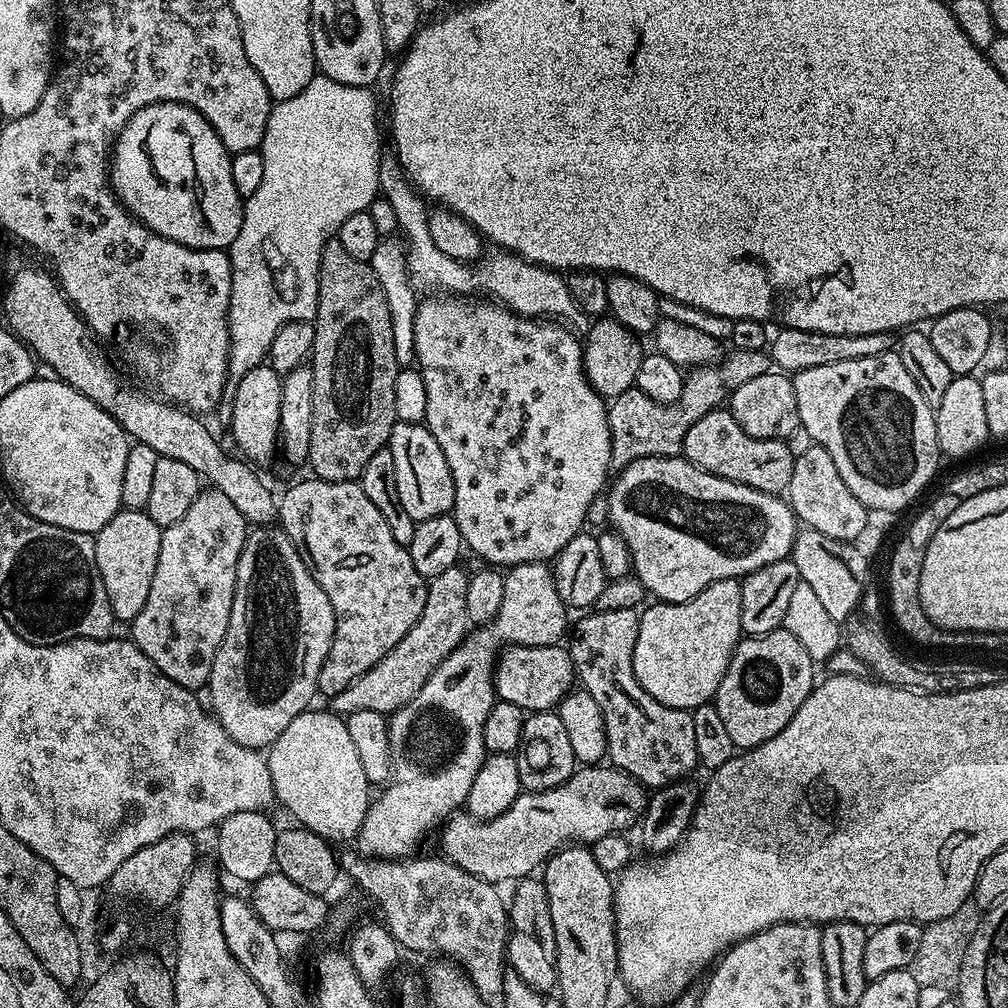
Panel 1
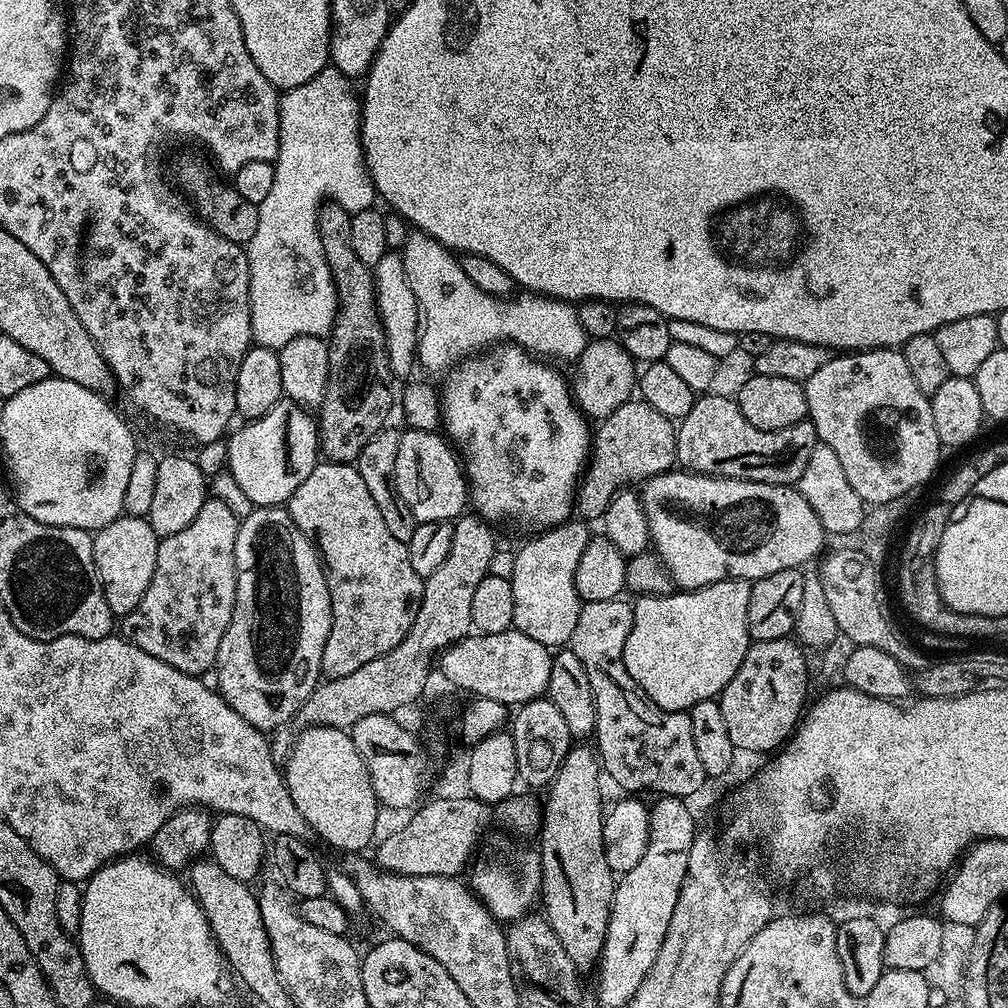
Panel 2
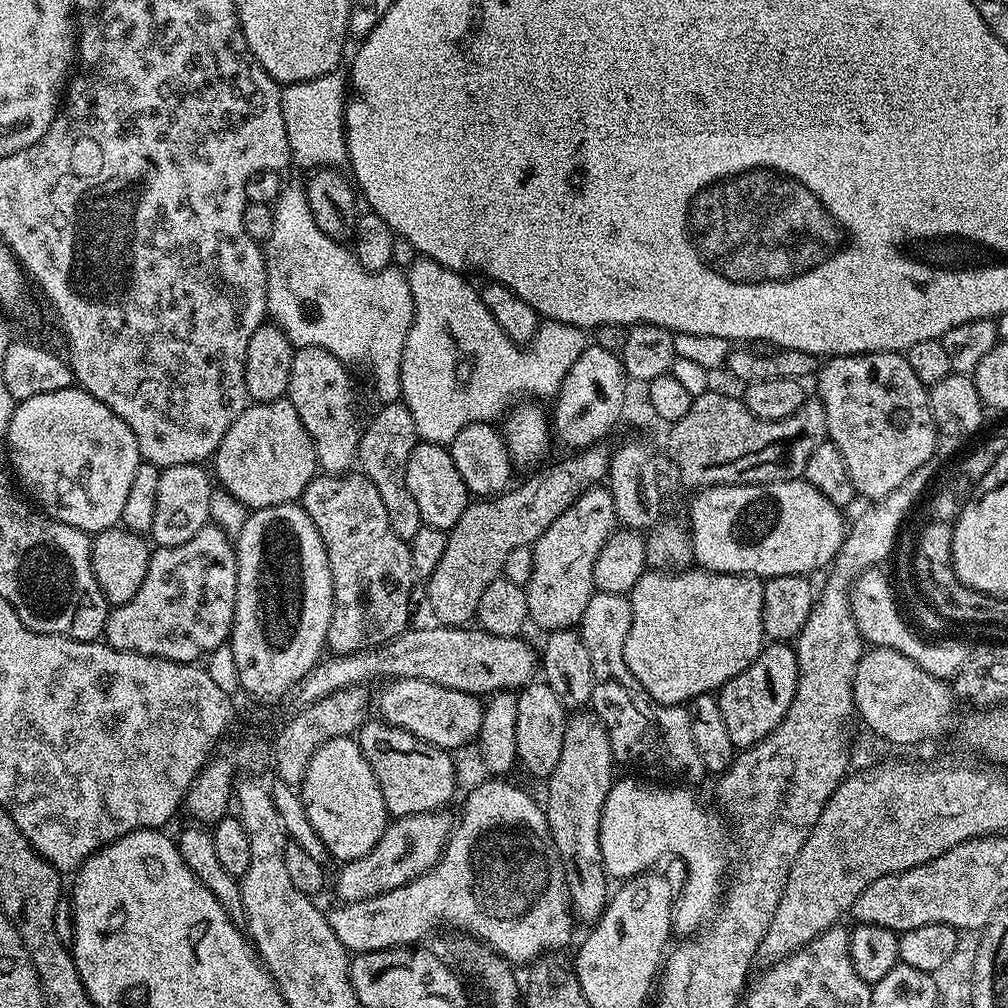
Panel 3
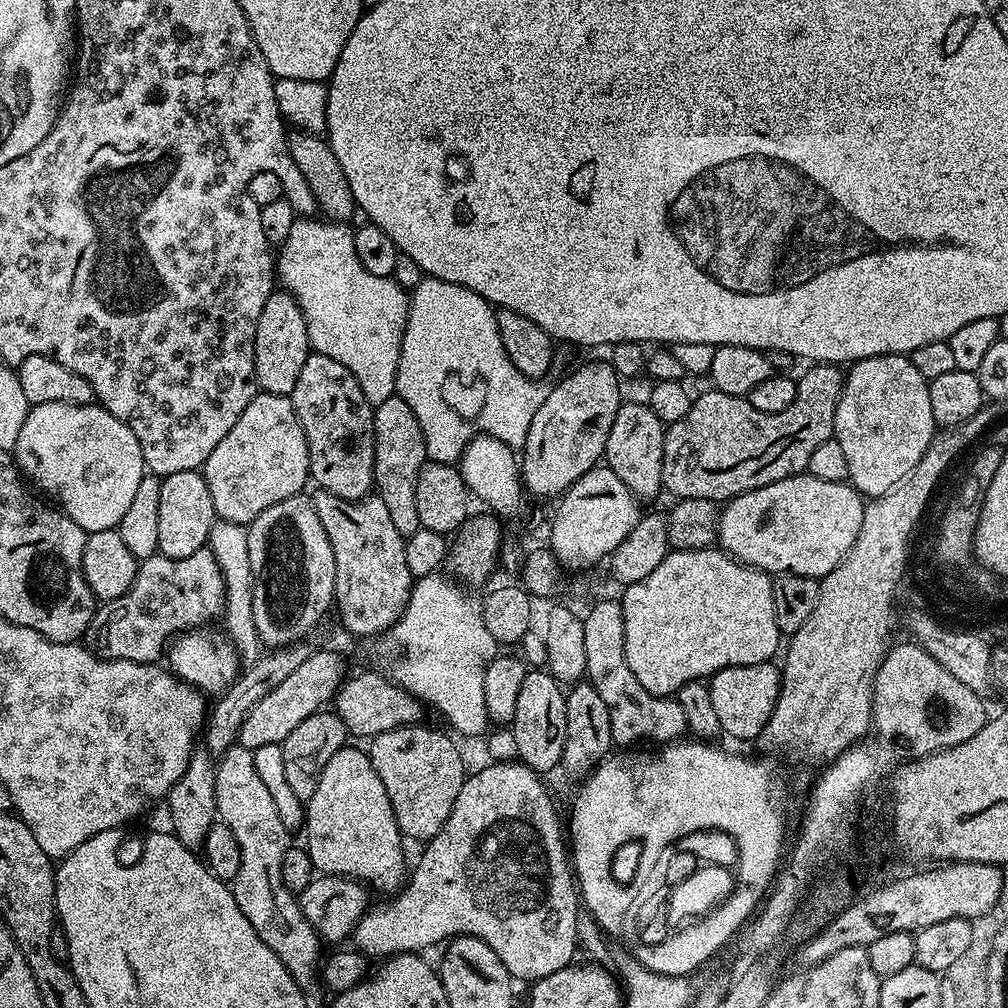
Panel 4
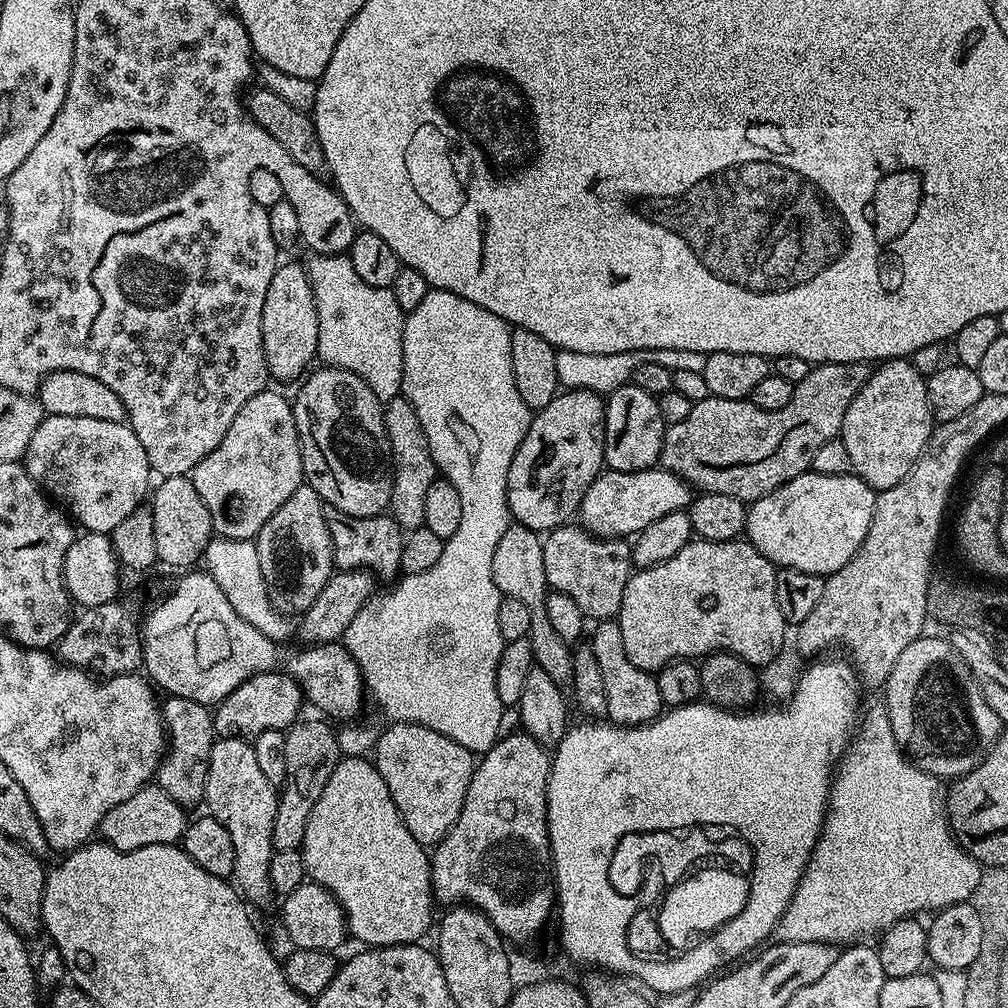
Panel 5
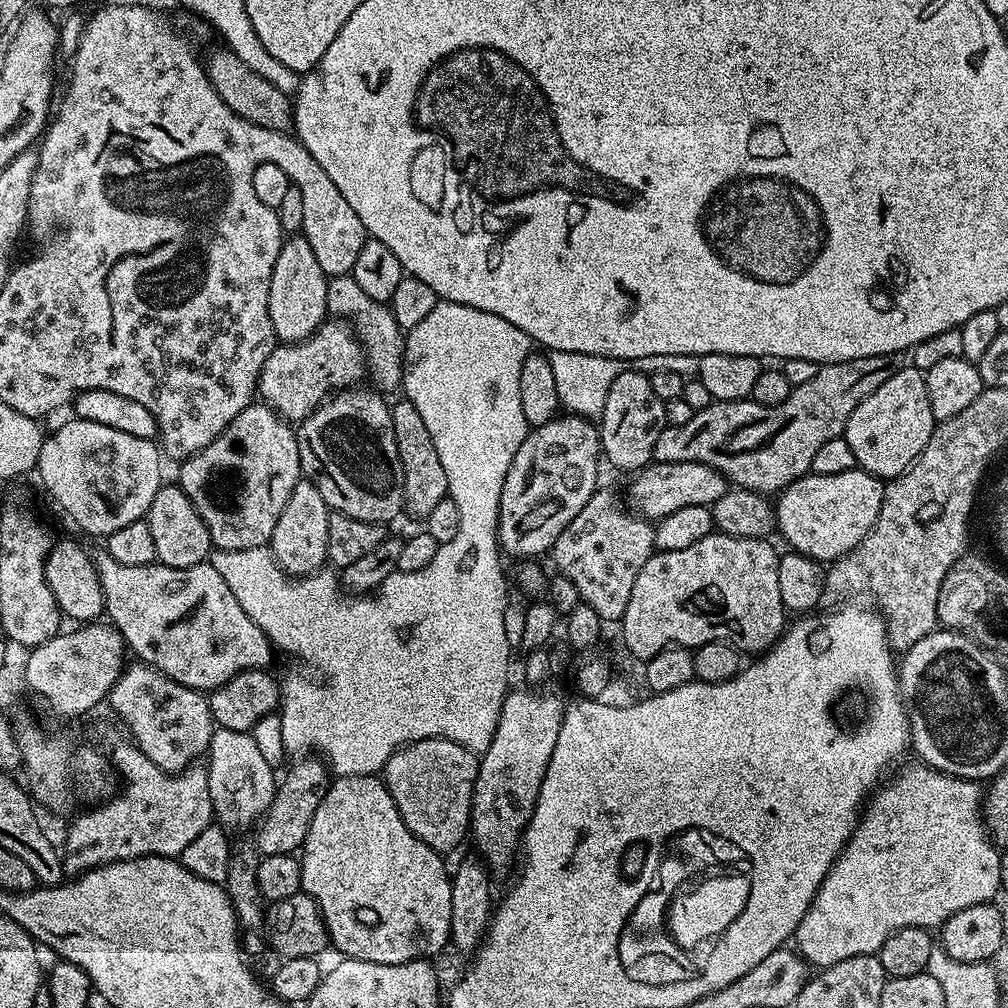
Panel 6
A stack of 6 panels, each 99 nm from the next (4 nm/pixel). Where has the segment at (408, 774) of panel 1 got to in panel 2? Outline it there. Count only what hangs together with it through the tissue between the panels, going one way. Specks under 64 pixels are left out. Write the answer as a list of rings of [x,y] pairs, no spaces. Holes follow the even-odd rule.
[[[572,518],[557,528],[541,531],[520,549],[515,549],[511,578],[514,590],[512,628],[515,631],[530,634],[530,638],[549,646],[564,646],[571,641],[582,607],[574,586],[574,570],[578,568],[578,558],[590,539],[587,527],[587,523]]]

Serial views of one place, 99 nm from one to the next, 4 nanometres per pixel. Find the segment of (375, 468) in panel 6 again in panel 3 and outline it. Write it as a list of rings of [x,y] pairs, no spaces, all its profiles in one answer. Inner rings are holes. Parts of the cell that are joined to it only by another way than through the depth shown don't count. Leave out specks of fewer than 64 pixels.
[[[296,348],[293,351],[286,399],[294,406],[294,410],[298,410],[298,418],[302,418],[302,426],[306,426],[310,434],[317,465],[328,474],[351,473],[360,450],[362,428],[359,423],[356,425],[356,412],[352,409],[352,380],[348,377],[348,372],[346,365],[325,348]]]

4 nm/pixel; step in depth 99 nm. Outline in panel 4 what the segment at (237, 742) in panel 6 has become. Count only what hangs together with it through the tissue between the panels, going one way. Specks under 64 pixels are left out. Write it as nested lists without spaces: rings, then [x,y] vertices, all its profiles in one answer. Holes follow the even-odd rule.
[[[233,746],[226,750],[218,760],[216,767],[216,815],[219,823],[234,830],[234,838],[238,838],[238,846],[242,854],[242,866],[238,866],[238,874],[230,881],[234,894],[234,902],[238,902],[238,910],[250,918],[254,930],[258,930],[258,938],[278,954],[278,958],[286,966],[293,979],[301,986],[307,986],[312,979],[317,979],[318,969],[322,964],[322,941],[314,926],[306,922],[300,909],[297,893],[291,892],[282,882],[282,854],[290,846],[290,830],[282,826],[282,818],[278,818],[278,809],[274,806],[274,798],[270,798],[270,790],[258,778],[258,770],[254,770],[254,758],[251,748]]]

